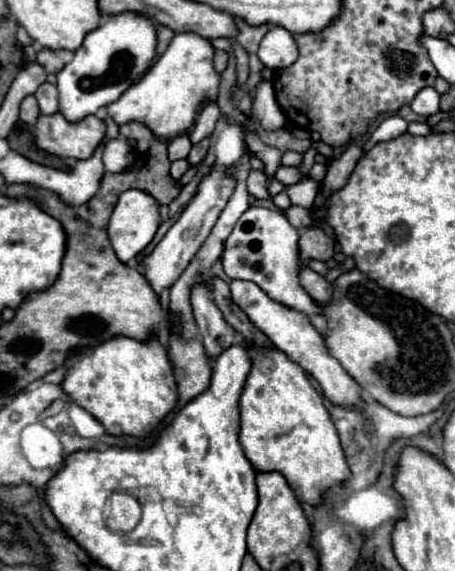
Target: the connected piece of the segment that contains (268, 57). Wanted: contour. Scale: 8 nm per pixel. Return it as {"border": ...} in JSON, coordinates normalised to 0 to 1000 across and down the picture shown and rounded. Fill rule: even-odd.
{"border":[[[598,44],[591,56],[582,60],[582,67],[574,70],[565,98],[587,119],[613,123],[613,119],[640,116],[653,105],[657,88],[653,88],[653,74],[640,56]]]}

